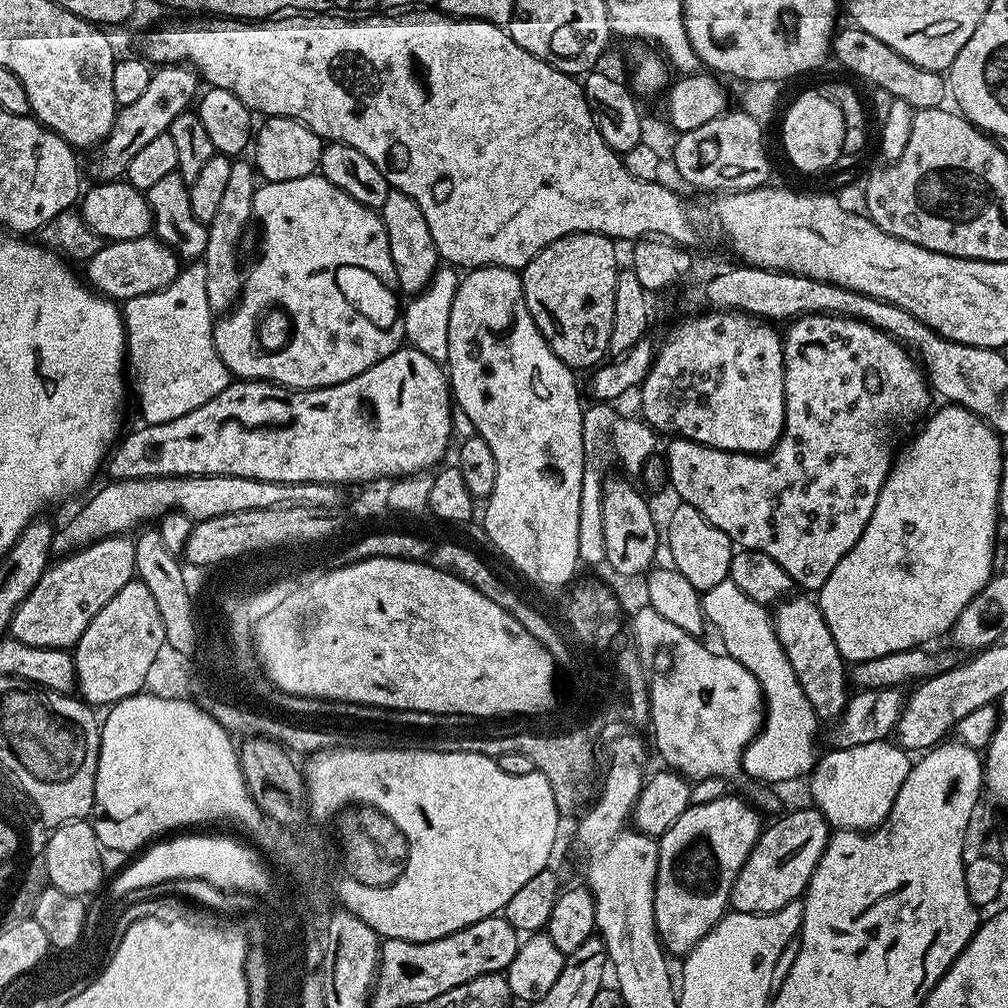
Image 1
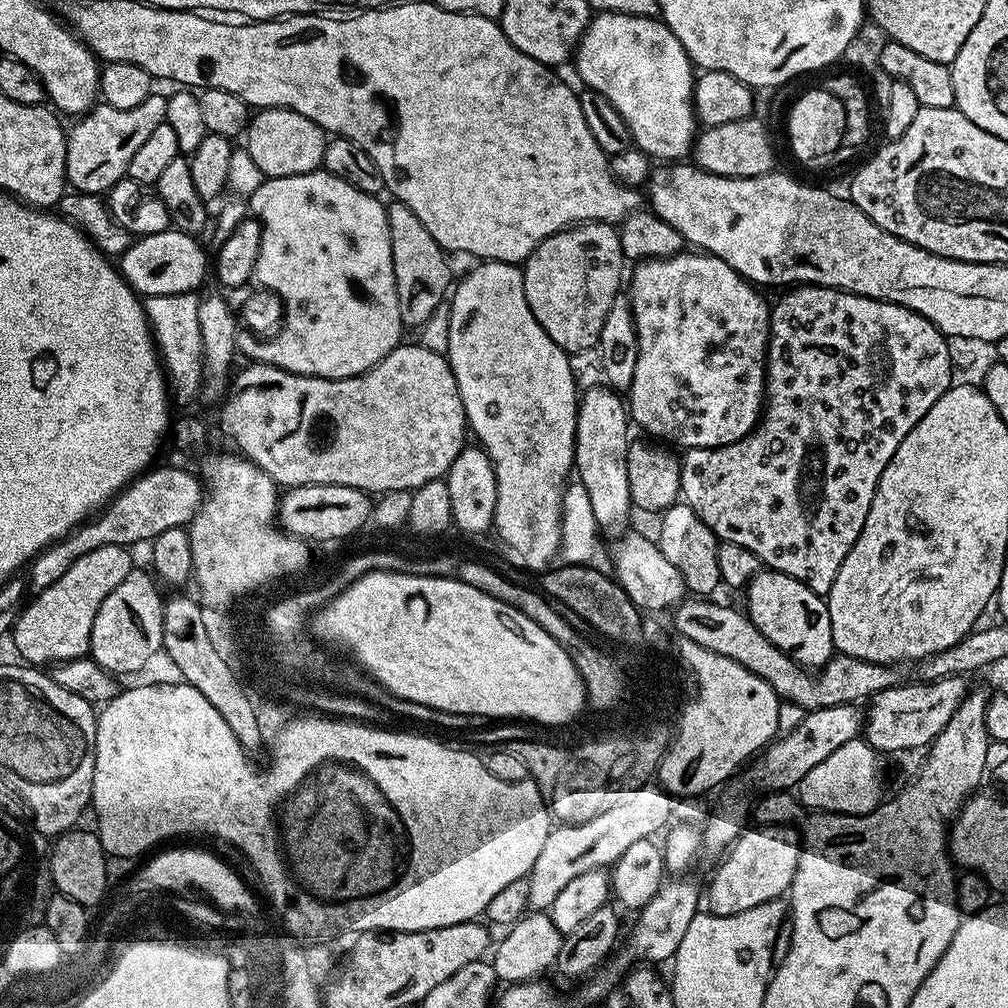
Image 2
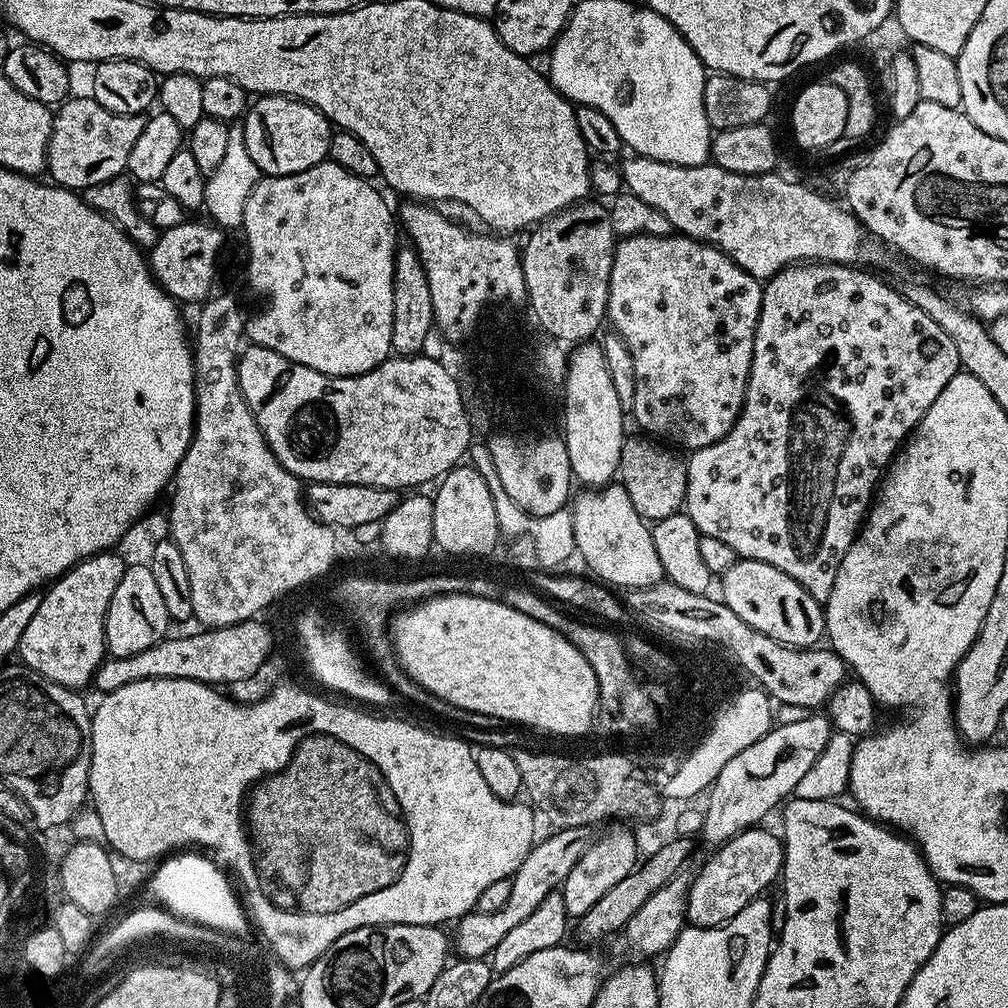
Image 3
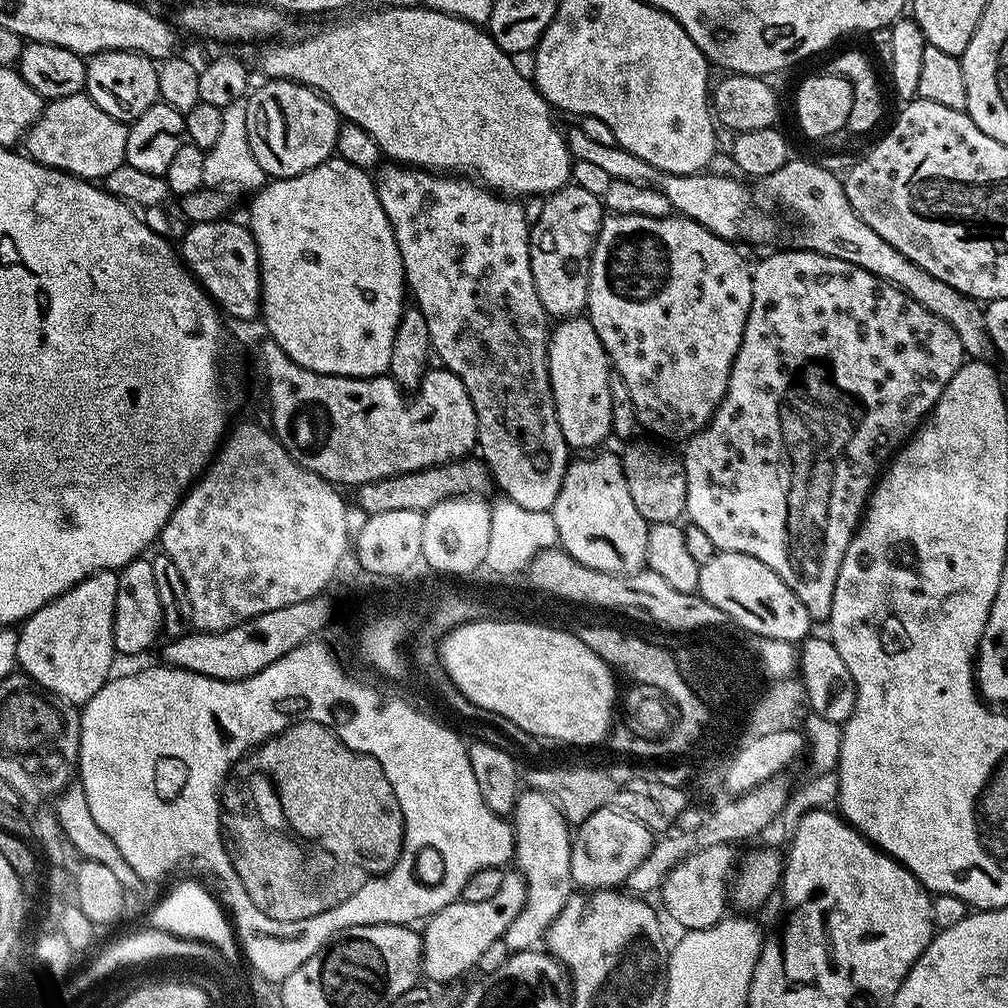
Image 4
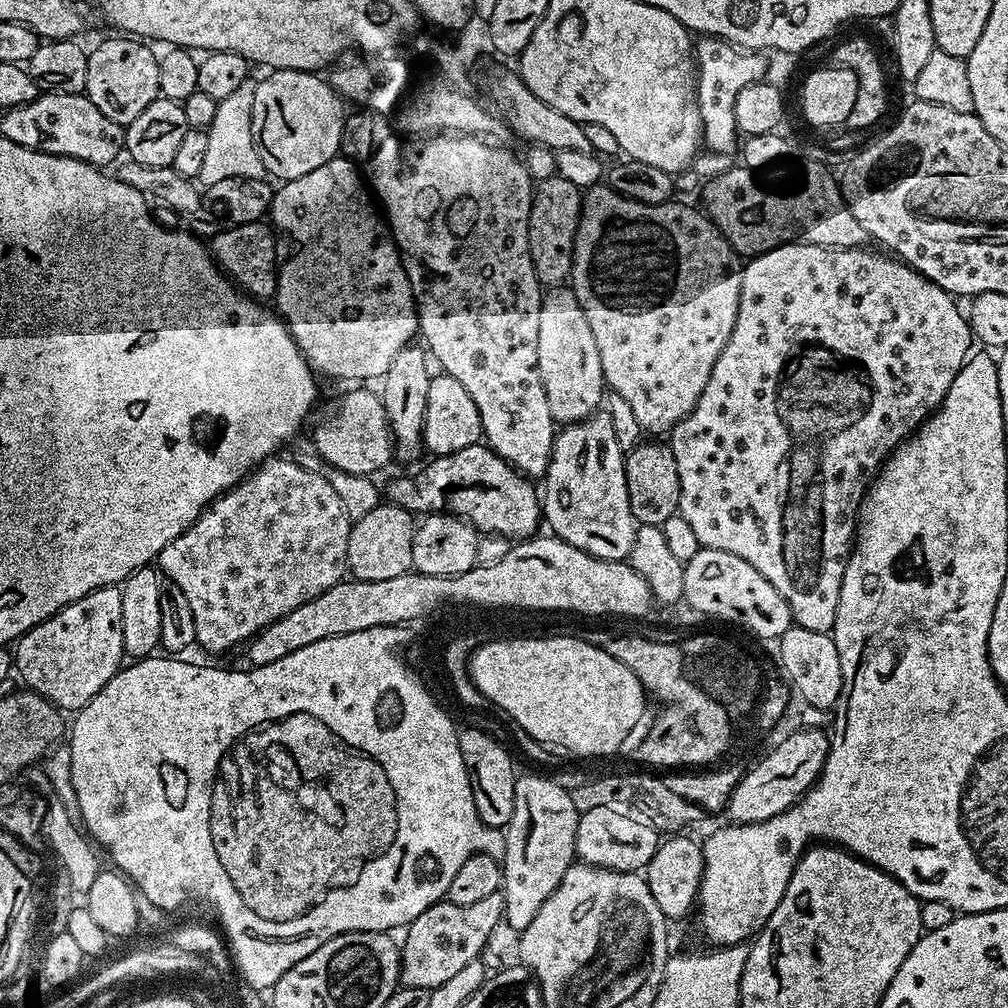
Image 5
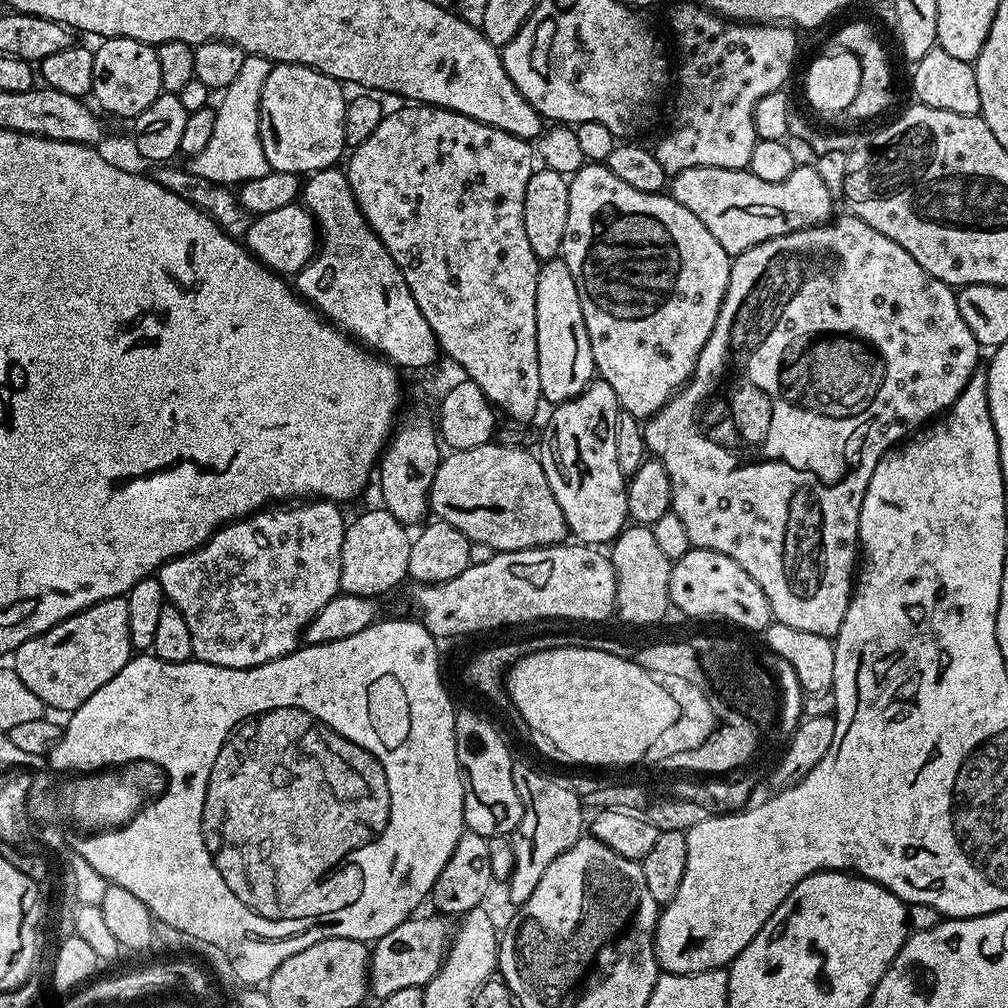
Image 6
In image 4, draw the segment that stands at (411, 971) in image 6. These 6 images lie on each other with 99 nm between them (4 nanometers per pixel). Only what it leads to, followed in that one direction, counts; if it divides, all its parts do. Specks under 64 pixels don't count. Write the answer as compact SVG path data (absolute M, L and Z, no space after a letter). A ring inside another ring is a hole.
M508 870L505 871L502 886L498 886L498 894L494 894L494 898L486 898L486 902L458 899L428 917L420 941L420 967L423 975L429 976L433 985L444 984L447 980L466 975L495 944L499 945L503 941L510 922L518 918L518 910L522 910L525 900L523 876L515 870Z

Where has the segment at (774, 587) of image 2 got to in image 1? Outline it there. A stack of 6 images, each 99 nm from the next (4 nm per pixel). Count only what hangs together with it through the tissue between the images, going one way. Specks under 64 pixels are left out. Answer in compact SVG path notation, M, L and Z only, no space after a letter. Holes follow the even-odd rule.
M808 594L794 595L781 599L775 605L776 633L782 642L782 650L786 650L786 658L790 658L790 666L794 666L794 674L816 715L821 721L832 722L844 713L844 707L848 705L850 676L846 671L846 660L841 656L830 634L830 626L826 626L826 618L822 614L819 603L813 597L811 600L808 597L811 595Z

